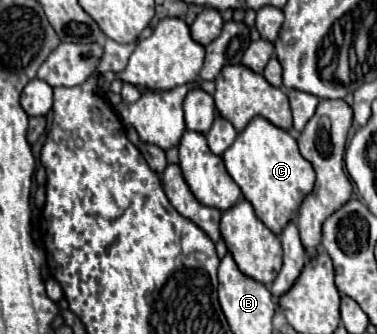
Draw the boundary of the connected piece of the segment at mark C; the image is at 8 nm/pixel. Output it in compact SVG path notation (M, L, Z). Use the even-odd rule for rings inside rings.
M255 117L237 135L235 143L223 153L223 163L231 179L239 185L243 197L253 205L257 217L275 235L281 235L281 231L297 219L303 199L313 191L315 171L311 163L305 163L301 157L295 137L263 117Z

